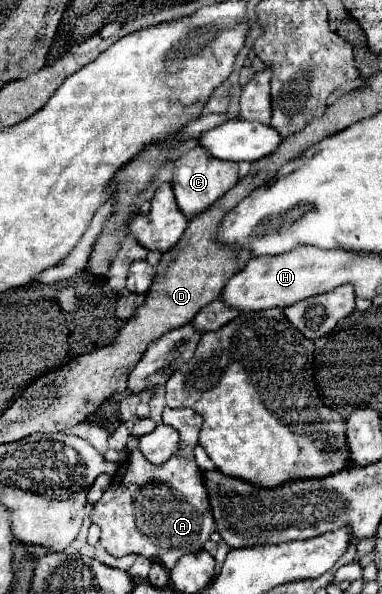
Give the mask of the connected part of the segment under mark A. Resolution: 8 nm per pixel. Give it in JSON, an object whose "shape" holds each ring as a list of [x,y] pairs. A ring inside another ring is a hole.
{"shape":[[[165,407],[162,421],[179,432],[179,453],[163,465],[151,465],[139,449],[133,449],[129,459],[113,475],[111,487],[91,507],[89,519],[99,525],[101,545],[109,555],[123,557],[135,553],[171,571],[183,555],[203,549],[215,531],[215,521],[207,501],[207,489],[203,489],[203,471],[197,467],[193,455],[203,419],[193,409]],[[123,477],[149,477],[149,481],[125,487]]]}

